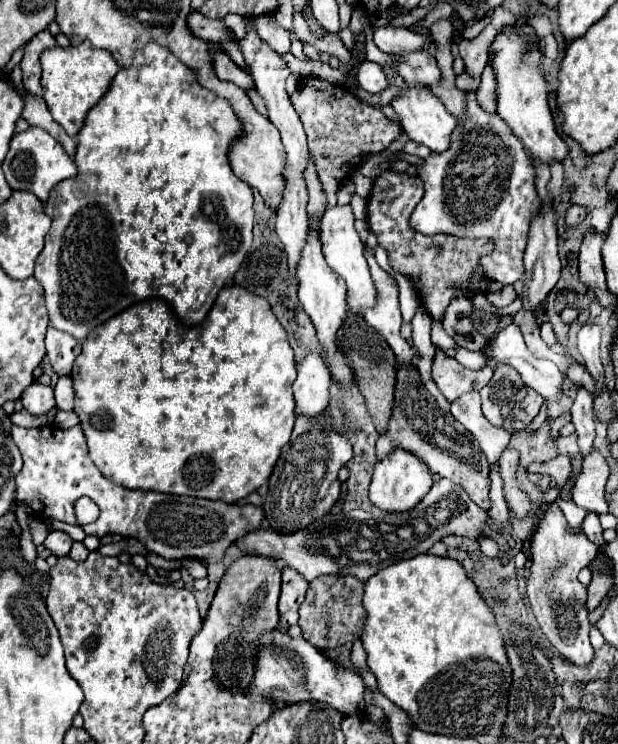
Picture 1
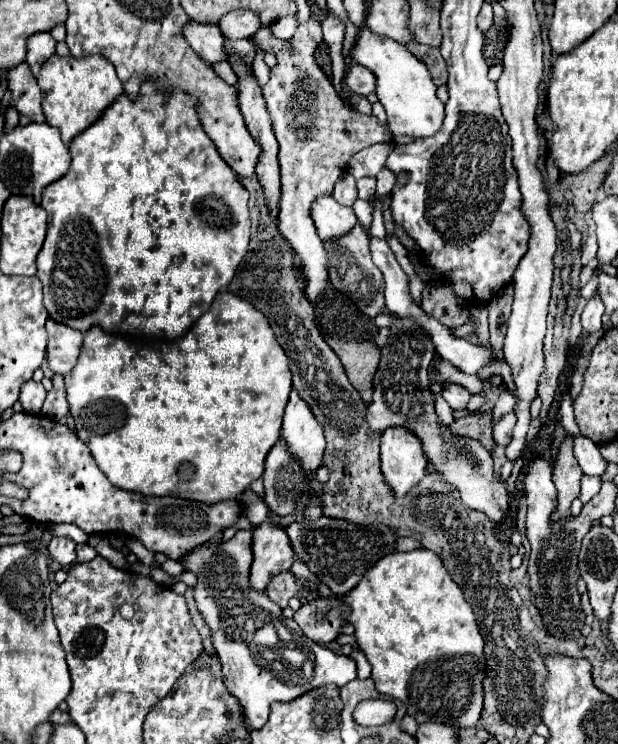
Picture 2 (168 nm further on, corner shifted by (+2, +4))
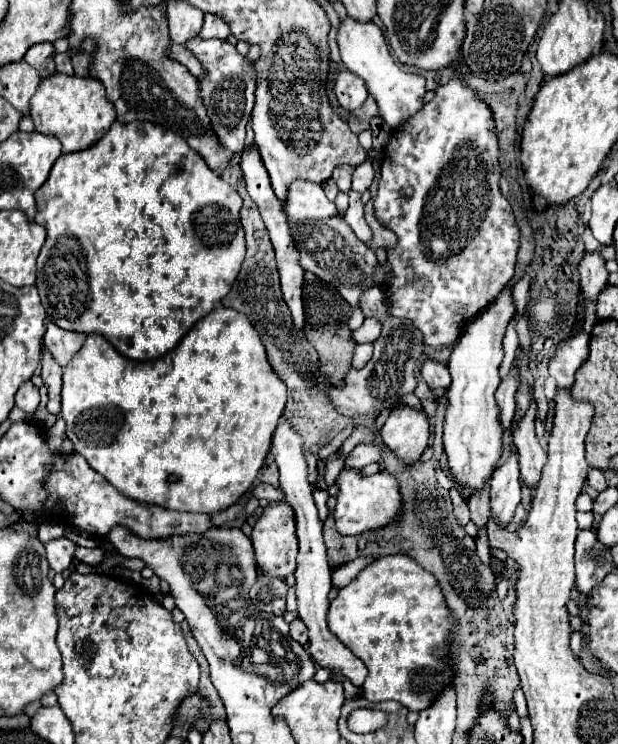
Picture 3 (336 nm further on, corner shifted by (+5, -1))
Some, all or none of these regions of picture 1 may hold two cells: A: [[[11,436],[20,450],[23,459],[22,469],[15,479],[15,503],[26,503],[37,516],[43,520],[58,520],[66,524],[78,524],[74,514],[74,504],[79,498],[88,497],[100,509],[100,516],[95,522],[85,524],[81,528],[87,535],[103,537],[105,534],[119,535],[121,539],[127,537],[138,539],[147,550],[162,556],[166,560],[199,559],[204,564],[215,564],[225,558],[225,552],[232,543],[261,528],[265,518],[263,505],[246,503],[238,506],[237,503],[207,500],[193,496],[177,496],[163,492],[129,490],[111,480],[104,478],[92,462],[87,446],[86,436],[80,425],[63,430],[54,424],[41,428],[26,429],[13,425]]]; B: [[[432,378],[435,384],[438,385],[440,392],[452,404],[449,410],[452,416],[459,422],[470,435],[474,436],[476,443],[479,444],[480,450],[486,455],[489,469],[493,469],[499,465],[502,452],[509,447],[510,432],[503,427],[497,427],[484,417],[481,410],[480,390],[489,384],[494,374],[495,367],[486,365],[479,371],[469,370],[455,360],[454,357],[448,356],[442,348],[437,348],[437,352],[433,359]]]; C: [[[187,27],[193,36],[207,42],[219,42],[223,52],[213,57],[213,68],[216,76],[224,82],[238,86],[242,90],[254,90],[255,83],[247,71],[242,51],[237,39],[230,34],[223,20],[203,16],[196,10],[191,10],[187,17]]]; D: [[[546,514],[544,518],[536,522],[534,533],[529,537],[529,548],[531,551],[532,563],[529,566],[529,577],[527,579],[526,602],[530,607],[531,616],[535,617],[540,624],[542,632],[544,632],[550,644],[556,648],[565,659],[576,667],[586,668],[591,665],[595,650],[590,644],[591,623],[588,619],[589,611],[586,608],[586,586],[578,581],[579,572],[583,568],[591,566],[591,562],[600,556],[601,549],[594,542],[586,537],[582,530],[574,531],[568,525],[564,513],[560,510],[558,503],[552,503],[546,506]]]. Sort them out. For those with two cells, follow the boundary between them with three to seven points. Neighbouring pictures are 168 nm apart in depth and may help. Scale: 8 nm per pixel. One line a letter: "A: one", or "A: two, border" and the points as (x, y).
A: one
B: two, border (478, 391), (466, 391), (450, 402)
C: two, border (223, 52), (235, 63), (246, 69)
D: one

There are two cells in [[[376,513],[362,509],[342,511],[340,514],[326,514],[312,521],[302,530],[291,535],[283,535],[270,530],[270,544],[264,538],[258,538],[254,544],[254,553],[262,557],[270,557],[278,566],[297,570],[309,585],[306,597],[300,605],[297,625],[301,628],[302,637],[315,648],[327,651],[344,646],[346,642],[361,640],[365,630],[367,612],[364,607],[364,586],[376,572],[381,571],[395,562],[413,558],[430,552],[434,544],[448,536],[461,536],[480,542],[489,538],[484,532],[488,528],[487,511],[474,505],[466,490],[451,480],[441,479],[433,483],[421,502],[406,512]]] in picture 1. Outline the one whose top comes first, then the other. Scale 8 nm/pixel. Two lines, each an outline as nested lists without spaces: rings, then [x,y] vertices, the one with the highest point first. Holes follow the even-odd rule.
[[[448,479],[433,483],[414,508],[406,512],[382,513],[382,518],[376,518],[376,515],[362,509],[342,511],[321,516],[291,535],[270,530],[270,544],[268,540],[258,538],[254,553],[270,557],[278,566],[297,570],[308,584],[318,576],[328,574],[353,575],[366,583],[382,568],[426,554],[434,544],[448,536],[461,536],[476,542],[489,538],[484,532],[490,525],[487,511],[474,505],[466,490]]]
[[[328,574],[318,576],[310,582],[309,588],[302,605],[299,609],[299,619],[297,625],[301,628],[302,637],[310,642],[315,648],[327,651],[344,646],[346,642],[357,642],[361,640],[365,630],[367,612],[364,607],[364,586],[365,583],[358,580],[356,576],[346,575],[337,576]]]

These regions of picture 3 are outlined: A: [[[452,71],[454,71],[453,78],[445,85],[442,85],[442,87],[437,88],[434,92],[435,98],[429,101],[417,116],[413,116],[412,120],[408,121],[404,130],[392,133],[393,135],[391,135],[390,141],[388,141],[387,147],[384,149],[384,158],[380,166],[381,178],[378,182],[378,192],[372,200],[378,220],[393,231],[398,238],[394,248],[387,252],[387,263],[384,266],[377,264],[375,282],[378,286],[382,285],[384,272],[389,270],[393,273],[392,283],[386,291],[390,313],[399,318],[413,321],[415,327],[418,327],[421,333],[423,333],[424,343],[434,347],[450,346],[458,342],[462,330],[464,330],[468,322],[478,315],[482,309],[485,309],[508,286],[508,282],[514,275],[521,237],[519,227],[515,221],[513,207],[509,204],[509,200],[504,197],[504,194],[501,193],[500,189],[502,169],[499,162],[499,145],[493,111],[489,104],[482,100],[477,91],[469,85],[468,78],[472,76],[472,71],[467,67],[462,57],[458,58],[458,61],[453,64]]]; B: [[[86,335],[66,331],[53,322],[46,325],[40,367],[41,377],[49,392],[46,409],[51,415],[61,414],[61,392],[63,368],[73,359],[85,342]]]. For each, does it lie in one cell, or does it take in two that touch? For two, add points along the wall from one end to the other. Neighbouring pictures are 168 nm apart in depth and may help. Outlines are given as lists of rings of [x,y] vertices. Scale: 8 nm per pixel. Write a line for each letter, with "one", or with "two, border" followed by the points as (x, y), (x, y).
A: one
B: two, border (43, 346), (52, 357), (62, 368)

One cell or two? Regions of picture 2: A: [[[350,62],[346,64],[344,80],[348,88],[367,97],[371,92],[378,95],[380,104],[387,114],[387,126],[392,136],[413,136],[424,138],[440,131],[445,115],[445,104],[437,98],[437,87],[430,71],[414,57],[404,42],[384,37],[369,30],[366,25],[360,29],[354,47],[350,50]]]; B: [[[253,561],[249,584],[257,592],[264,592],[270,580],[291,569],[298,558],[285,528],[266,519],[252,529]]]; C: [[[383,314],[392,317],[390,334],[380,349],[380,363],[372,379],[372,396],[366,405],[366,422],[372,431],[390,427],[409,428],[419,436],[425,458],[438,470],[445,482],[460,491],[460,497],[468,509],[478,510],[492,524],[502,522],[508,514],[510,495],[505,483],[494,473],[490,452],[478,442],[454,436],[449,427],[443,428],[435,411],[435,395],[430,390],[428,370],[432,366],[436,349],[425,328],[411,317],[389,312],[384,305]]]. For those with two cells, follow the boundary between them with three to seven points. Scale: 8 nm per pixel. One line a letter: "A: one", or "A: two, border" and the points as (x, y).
A: two, border (351, 61), (363, 65), (375, 77), (375, 90)
B: one
C: one

